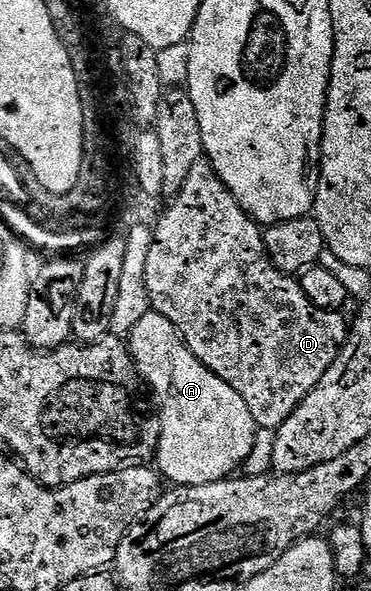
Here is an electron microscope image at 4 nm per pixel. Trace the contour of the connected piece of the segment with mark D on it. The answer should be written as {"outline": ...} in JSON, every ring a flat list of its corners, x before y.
{"outline":[[203,159,199,163,195,163,195,167,191,167,191,175,187,175,187,183,183,183,177,196,172,198,168,204,165,214,158,219,157,225,152,226,153,242,147,256,146,271,147,295,150,296,149,308,152,312,163,315,163,319,171,319,171,323,177,328,178,335,185,340,187,348,207,368,215,371,215,375,219,375,219,379,231,383,231,387,235,387,235,391,239,391,239,395,243,395,258,430,272,429,275,431,288,419,291,411,295,411,295,407,299,407,299,403,303,399,307,399,307,395,319,383,319,379,323,379,323,375,327,375,327,367,331,367,331,363,335,363,339,351,345,346,347,321,341,318,340,312,323,311,319,307,315,307,315,303,311,303,311,299,307,299,307,295,303,295,300,280,273,265,265,250,262,226,249,217,247,211,243,211,243,207,239,207,235,195,231,195,231,191,225,186,223,179,219,179,215,167,209,164,208,160]]}

